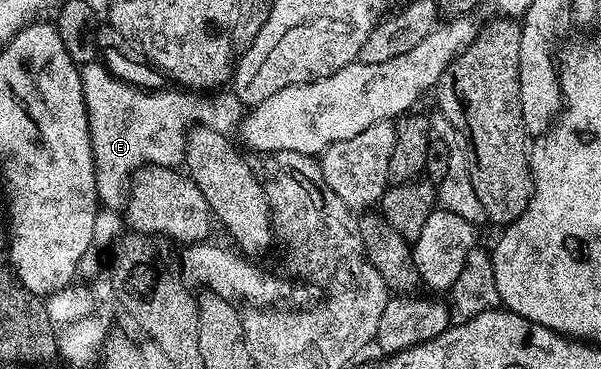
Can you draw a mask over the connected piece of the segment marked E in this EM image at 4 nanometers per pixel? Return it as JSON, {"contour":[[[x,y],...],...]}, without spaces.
{"contour":[[[96,61],[94,63],[82,64],[80,73],[81,89],[83,90],[83,101],[85,103],[85,109],[87,110],[87,124],[89,125],[89,133],[91,134],[91,148],[93,149],[93,161],[95,162],[95,192],[98,195],[100,204],[107,209],[120,210],[126,202],[126,192],[129,187],[129,180],[140,167],[172,167],[178,168],[180,164],[184,162],[185,152],[187,147],[187,126],[190,123],[204,123],[207,127],[212,127],[215,131],[231,131],[234,132],[238,128],[239,124],[243,121],[245,114],[245,108],[243,102],[237,98],[233,93],[227,93],[227,95],[219,95],[215,100],[207,99],[211,97],[200,98],[198,94],[188,93],[183,89],[174,89],[175,91],[167,91],[168,89],[140,89],[130,83],[126,83],[124,79],[119,79],[115,75],[111,74],[102,62]]]}

